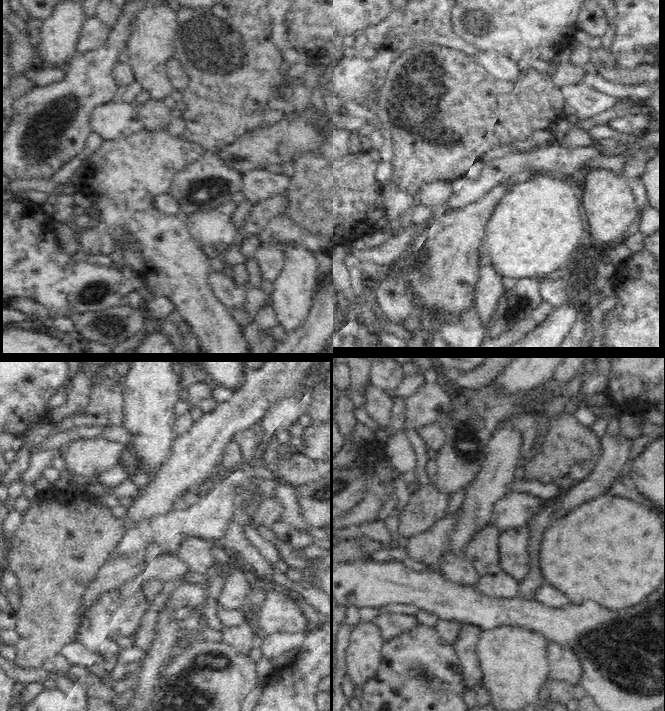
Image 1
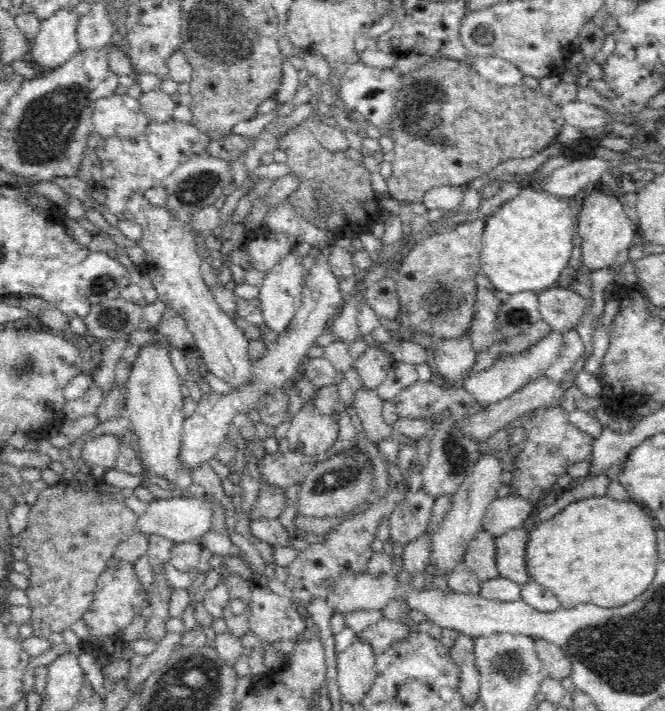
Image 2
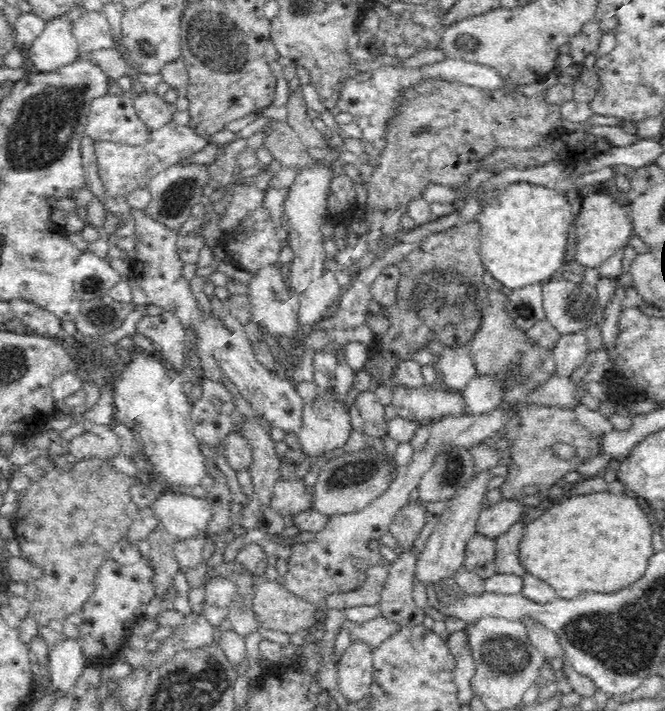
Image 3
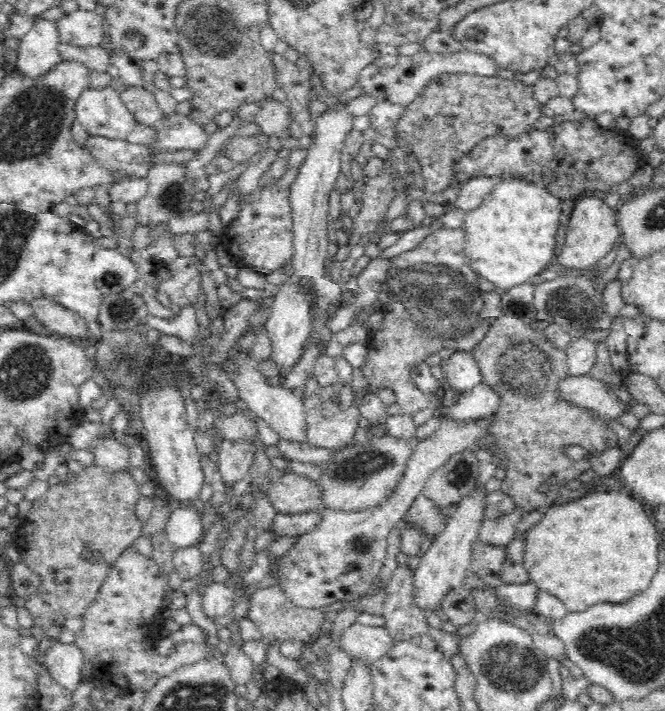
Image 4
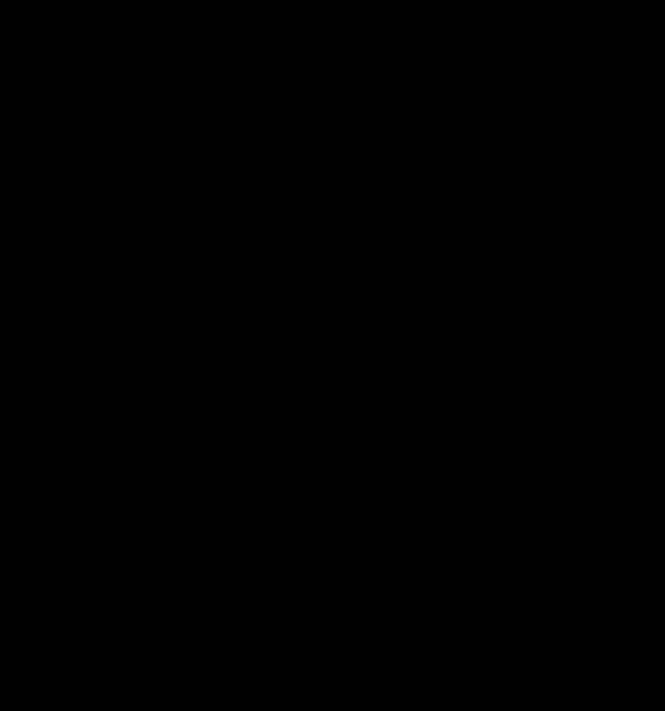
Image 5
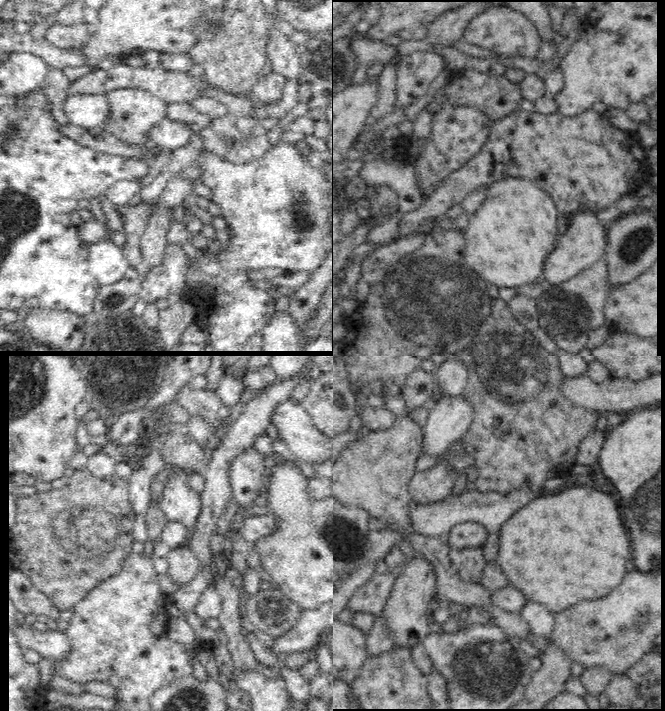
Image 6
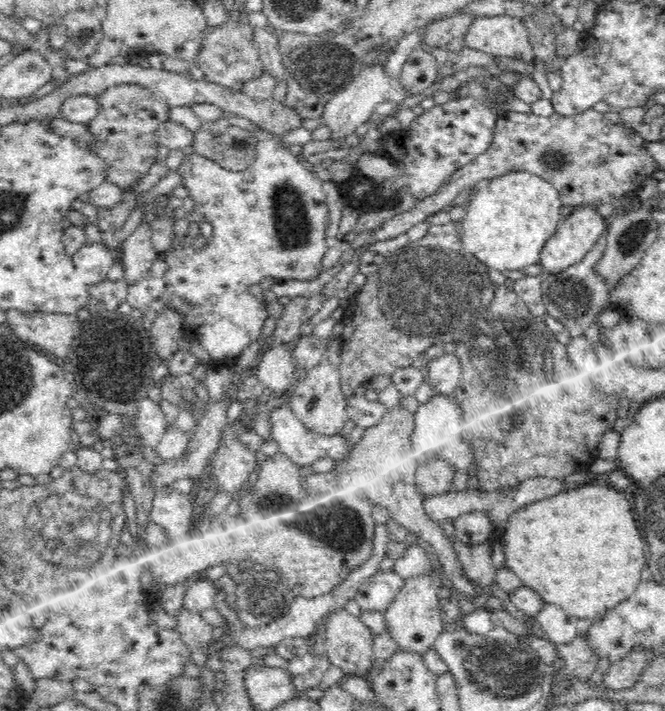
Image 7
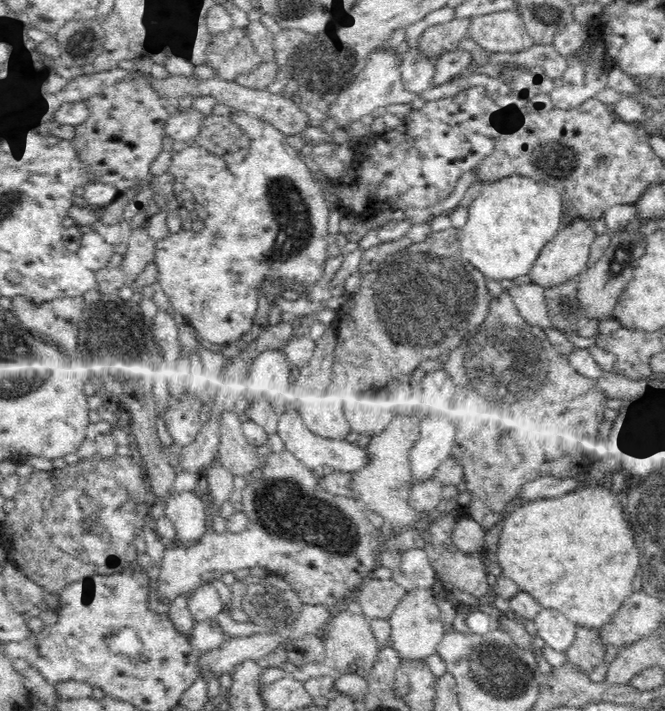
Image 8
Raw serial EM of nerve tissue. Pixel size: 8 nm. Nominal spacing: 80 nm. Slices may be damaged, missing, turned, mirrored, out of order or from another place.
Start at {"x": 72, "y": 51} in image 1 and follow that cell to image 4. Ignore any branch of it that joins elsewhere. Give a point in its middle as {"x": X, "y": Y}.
{"x": 38, "y": 55}

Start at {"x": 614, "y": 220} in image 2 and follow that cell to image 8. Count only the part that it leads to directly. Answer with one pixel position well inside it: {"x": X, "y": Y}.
{"x": 567, "y": 255}

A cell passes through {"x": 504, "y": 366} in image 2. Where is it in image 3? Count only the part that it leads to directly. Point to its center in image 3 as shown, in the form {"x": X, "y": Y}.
{"x": 481, "y": 396}

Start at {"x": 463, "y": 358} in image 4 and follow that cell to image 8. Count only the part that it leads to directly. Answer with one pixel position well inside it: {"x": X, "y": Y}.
{"x": 438, "y": 391}

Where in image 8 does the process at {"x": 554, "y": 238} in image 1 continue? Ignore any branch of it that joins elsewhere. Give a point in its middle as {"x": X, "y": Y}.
{"x": 509, "y": 220}

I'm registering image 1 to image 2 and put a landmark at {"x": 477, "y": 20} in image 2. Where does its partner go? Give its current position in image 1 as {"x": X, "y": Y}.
{"x": 469, "y": 9}

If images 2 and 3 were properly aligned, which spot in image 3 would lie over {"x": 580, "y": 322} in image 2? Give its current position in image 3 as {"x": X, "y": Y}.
{"x": 580, "y": 319}

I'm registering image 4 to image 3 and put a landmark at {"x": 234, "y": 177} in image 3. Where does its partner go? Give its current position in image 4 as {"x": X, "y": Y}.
{"x": 237, "y": 171}

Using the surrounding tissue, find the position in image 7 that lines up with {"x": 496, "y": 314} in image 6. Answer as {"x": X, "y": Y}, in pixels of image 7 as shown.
{"x": 498, "y": 300}

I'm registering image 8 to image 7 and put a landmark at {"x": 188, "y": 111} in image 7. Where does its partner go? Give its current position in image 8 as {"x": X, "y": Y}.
{"x": 189, "y": 110}

